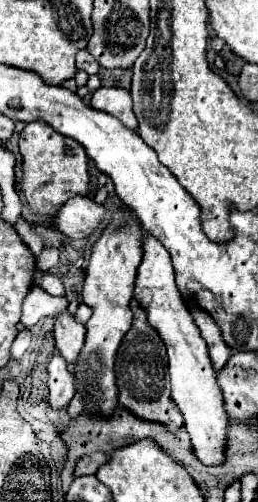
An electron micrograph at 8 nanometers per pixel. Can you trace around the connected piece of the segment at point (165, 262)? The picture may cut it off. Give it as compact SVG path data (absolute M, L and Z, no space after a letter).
M151 235L145 239L145 245L143 245L143 261L137 271L135 299L145 309L151 327L159 333L159 337L167 347L171 399L177 403L177 407L183 413L185 429L191 437L191 445L197 459L213 467L223 465L229 417L227 417L227 411L223 409L223 393L219 393L219 385L215 381L217 373L211 365L207 343L203 341L195 321L191 321L191 313L185 307L185 301L179 297L171 257L167 249Z

